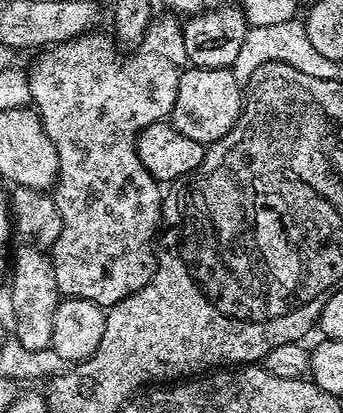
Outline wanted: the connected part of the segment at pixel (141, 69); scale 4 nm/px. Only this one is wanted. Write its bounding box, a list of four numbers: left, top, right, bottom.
[27,17,188,308]

